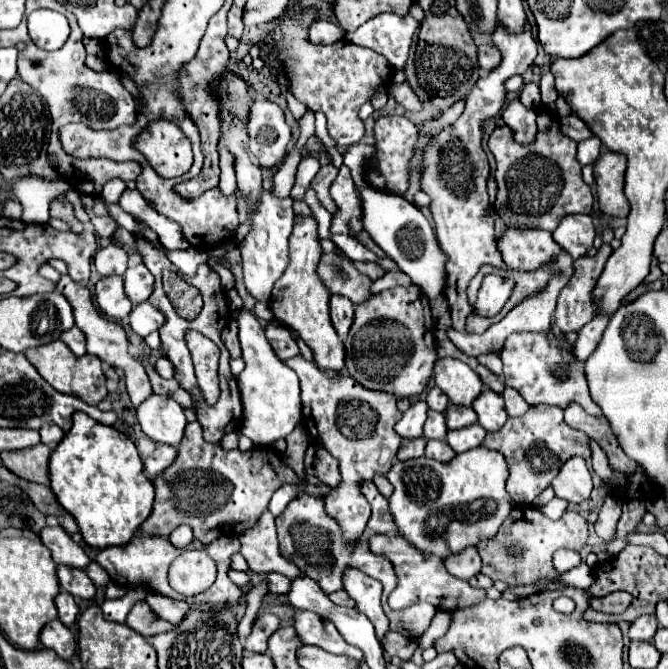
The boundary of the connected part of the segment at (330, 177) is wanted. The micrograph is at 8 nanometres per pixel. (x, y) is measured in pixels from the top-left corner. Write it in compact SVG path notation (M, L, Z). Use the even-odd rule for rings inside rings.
M324 165L324 167L316 173L316 177L312 179L312 185L310 185L310 187L316 191L316 197L318 197L320 205L322 205L328 213L332 213L332 215L338 211L338 207L336 207L336 203L330 201L328 187L330 187L330 183L334 181L336 175L338 175L338 169L336 169L334 165Z

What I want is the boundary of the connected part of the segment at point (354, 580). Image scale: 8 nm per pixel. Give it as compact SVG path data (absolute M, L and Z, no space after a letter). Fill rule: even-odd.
M354 567L344 569L342 581L344 581L346 593L356 601L358 611L364 613L372 621L378 639L382 639L390 627L388 627L388 617L384 615L382 605L380 605L380 595L382 595L380 581L368 577L366 573Z

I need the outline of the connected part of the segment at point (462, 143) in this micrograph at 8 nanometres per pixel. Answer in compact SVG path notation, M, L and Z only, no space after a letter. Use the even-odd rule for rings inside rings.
M502 21L496 23L492 33L492 43L502 53L502 63L492 69L486 77L478 79L476 87L466 97L464 113L450 125L444 127L436 137L432 137L424 147L422 157L422 171L420 171L420 189L430 197L430 213L436 223L436 235L442 249L448 253L448 279L444 287L444 295L450 303L452 323L456 331L464 331L464 319L470 315L470 305L464 297L464 285L478 273L484 263L490 263L498 269L506 269L500 253L496 251L494 239L494 217L486 217L488 211L488 175L490 165L486 153L480 145L482 139L482 121L488 117L498 115L504 107L506 89L504 81L514 75L524 75L524 71L536 59L536 41L532 39L532 27L526 21L522 33L510 33Z

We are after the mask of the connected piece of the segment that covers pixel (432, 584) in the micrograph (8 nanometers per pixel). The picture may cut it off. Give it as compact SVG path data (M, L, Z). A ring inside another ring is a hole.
M370 535L368 545L374 555L384 555L398 575L398 585L388 597L388 605L392 609L406 609L416 603L432 603L438 611L456 611L474 607L486 599L484 589L474 589L468 581L448 575L442 559L424 559L420 551L412 551L412 545L406 543L406 539L396 535Z

